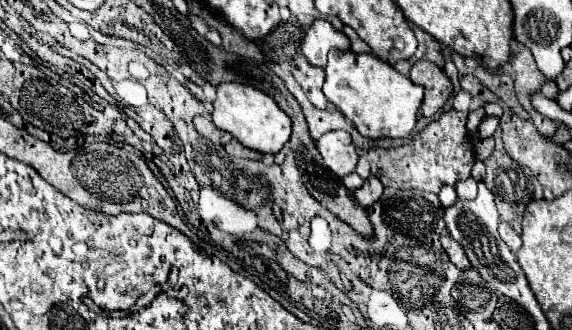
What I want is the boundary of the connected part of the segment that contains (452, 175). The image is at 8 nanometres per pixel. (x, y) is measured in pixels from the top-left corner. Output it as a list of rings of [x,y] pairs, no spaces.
[[[446,111],[440,115],[440,119],[432,121],[424,131],[420,131],[420,135],[408,145],[396,149],[370,149],[362,153],[356,165],[356,173],[362,179],[374,175],[382,181],[384,187],[398,191],[420,189],[428,193],[440,193],[444,185],[454,185],[462,179],[468,179],[472,173],[476,157],[470,133],[466,129],[466,119],[468,113],[464,111]]]

